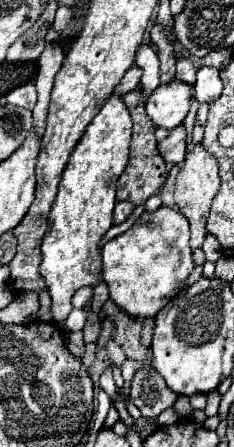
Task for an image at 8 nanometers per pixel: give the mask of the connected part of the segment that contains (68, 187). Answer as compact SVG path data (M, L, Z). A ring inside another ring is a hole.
M132 65L114 93L104 101L100 113L90 121L84 135L70 153L68 165L62 173L56 201L52 203L48 215L48 229L42 239L42 263L40 275L52 297L50 315L56 323L64 321L72 311L72 295L84 285L96 285L102 271L102 259L98 251L98 241L112 227L112 209L116 203L116 181L126 167L128 147L132 135L132 119L128 107L124 105L124 95L134 91L140 83L142 69Z

